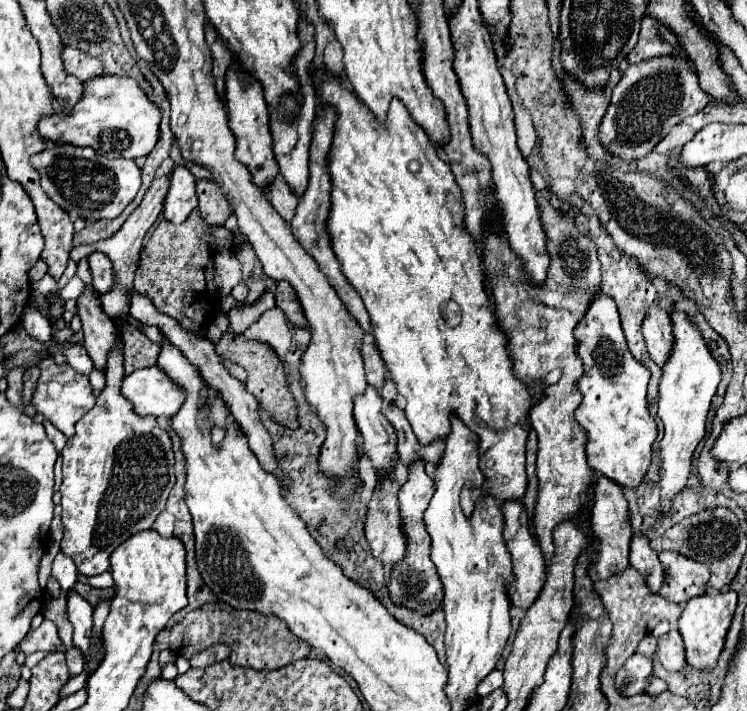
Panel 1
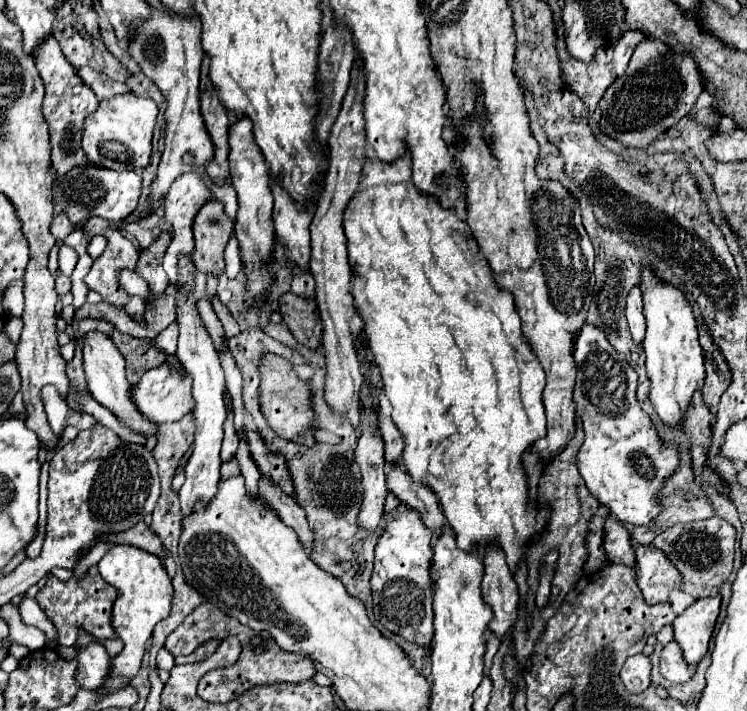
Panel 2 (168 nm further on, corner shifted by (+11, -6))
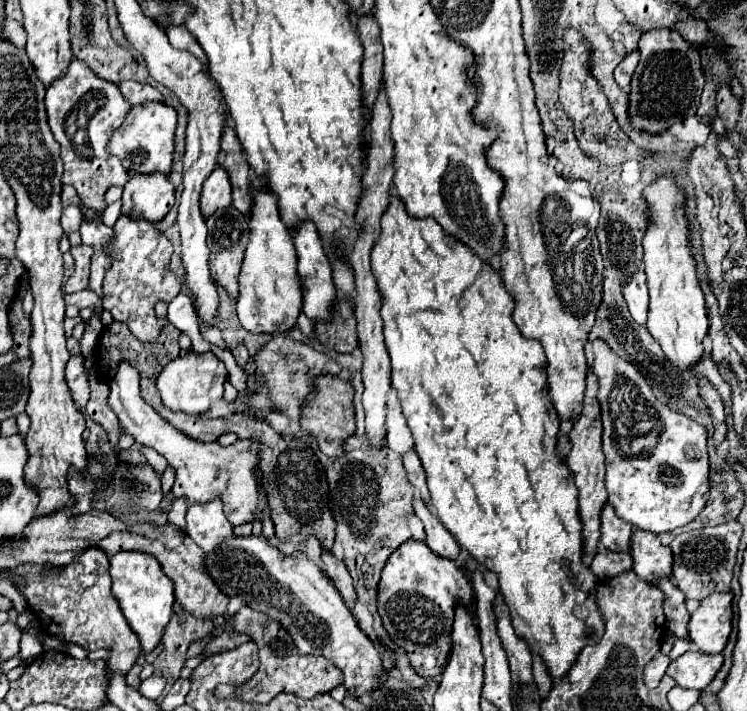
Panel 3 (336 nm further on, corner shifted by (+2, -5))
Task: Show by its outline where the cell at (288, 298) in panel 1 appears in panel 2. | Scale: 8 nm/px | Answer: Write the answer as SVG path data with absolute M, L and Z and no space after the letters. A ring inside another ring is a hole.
M287 292L279 298L279 314L299 344L307 348L319 346L323 326L313 300L305 300L293 292Z

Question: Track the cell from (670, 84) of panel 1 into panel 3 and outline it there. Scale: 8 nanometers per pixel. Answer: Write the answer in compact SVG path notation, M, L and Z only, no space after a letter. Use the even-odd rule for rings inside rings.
M672 29L646 31L638 41L638 47L640 47L640 63L636 67L630 93L632 127L648 133L662 133L672 123L678 121L678 115L680 119L696 115L704 87L698 47L684 41L682 35Z

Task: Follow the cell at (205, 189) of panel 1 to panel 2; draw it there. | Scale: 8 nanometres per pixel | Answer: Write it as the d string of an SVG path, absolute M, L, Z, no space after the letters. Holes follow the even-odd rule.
M209 200L201 206L193 222L195 250L193 260L197 270L221 274L225 268L223 250L233 234L233 222L225 216L219 200Z

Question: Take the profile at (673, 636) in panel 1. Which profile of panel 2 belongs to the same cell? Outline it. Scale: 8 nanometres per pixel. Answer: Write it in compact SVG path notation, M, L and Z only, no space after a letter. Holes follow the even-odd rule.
M675 640L665 644L665 648L661 652L661 674L663 674L663 678L677 684L677 682L689 680L693 676L693 672L695 672L695 666L689 668L689 664L685 664L679 644Z

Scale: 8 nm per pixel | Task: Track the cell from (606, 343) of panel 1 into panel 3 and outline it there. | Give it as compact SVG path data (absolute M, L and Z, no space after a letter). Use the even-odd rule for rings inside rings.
M598 339L592 343L592 347L596 355L592 371L600 379L598 401L602 407L602 423L604 423L602 449L606 455L608 503L616 509L616 515L620 519L632 523L636 529L644 529L656 535L688 525L704 509L706 495L710 489L706 427L660 403L652 395L652 389L644 383L642 375L636 371L636 367L620 357L614 357L614 351L610 351L606 343Z

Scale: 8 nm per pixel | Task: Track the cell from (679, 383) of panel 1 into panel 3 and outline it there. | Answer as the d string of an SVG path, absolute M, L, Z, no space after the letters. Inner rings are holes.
M656 177L642 193L648 203L648 229L644 233L644 263L650 291L648 331L662 345L664 355L676 367L692 367L704 355L702 339L708 333L704 293L696 275L696 259L690 247L690 223L684 213L686 193L672 177Z

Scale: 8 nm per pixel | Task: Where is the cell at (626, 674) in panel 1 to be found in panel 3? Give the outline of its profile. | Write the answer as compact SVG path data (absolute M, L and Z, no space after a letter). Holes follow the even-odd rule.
M658 653L658 655L646 665L646 669L644 669L644 683L646 683L648 689L656 689L656 687L658 687L658 683L660 683L660 679L664 677L670 661L672 661L672 659L670 659L668 655Z

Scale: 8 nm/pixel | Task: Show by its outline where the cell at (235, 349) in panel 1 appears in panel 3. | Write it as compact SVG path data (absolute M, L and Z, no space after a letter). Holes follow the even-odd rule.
M326 375L316 379L316 395L310 399L302 413L302 427L308 429L320 445L320 451L328 457L344 455L344 441L356 433L356 415L354 415L354 387L348 381L342 381L336 375Z

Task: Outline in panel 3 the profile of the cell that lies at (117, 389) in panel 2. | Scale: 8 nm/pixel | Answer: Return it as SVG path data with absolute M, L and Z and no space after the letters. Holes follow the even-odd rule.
M120 363L118 365L114 381L110 381L108 403L114 409L114 413L118 415L120 425L136 439L136 443L140 443L144 447L150 447L150 449L158 451L162 457L166 457L168 465L174 469L172 493L176 497L184 497L188 501L188 505L208 503L212 499L220 499L222 505L224 505L224 515L230 519L230 523L234 527L242 525L242 523L254 523L254 521L262 523L262 513L268 509L268 505L266 505L266 493L264 493L262 485L258 483L258 479L256 479L256 469L258 469L258 461L260 461L260 443L258 441L254 441L254 439L240 439L240 441L236 441L230 447L222 447L220 443L202 443L202 441L196 441L196 439L184 435L182 431L178 431L176 427L166 423L150 405L144 403L144 399L140 397L138 373L134 373L128 363Z

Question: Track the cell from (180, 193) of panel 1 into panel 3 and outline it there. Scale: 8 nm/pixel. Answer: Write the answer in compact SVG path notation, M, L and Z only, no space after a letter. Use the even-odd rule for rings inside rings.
M218 165L212 171L212 175L204 181L200 209L202 209L202 215L208 217L214 211L218 211L222 207L230 207L230 205L232 205L232 185L230 185L226 169Z

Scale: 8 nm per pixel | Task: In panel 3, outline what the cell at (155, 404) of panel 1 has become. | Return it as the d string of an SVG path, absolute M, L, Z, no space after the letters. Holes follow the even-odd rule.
M212 351L202 355L190 353L190 355L180 355L178 359L170 361L162 369L158 379L158 391L160 391L162 403L172 411L196 415L196 413L206 413L214 401L222 399L226 381L228 381L228 371Z

